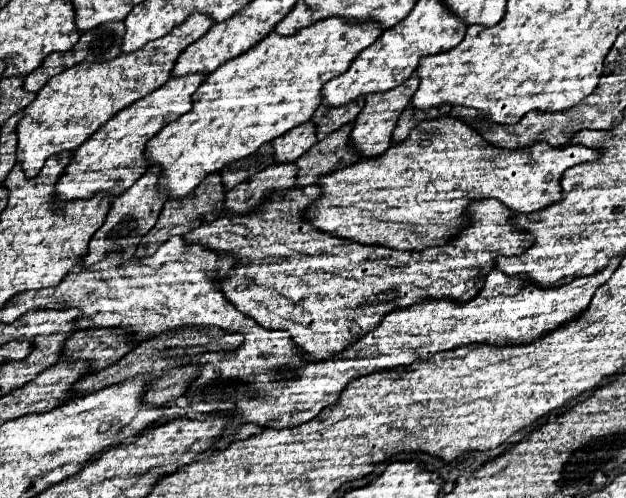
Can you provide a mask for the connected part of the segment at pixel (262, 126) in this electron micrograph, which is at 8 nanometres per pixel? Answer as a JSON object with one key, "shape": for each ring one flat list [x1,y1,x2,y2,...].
{"shape":[[326,18,292,36,268,34,248,52,208,74,192,96,192,110,170,122,146,146,148,166,158,166,158,190,166,198,184,198,212,172,224,170,262,144,308,122,320,106,324,82,340,76,350,62,382,34,374,22,350,24]]}

